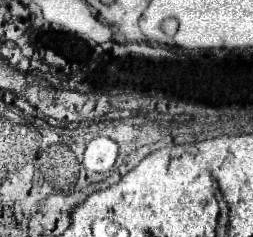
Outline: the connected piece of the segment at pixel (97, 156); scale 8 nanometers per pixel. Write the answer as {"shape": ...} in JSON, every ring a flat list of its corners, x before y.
{"shape":[[94,138,86,146,82,164,90,172,108,172,108,170,112,170,114,162,116,162,116,156,118,156,118,144,114,140]]}

